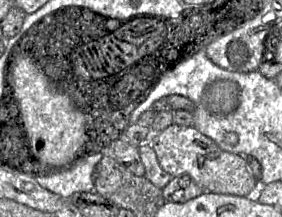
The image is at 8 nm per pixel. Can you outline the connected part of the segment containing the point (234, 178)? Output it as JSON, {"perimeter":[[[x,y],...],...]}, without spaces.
{"perimeter":[[[172,124],[156,136],[152,136],[149,143],[163,170],[172,177],[191,177],[205,192],[246,197],[255,187],[256,179],[250,172],[245,157],[222,150],[194,126]]]}

